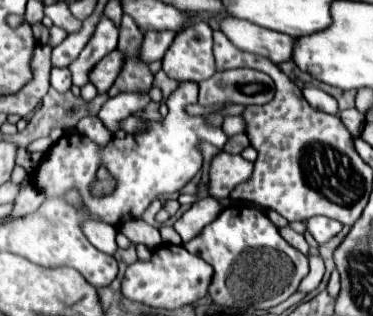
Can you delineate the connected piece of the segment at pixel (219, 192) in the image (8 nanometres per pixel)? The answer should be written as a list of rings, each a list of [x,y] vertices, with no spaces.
[[[221,152],[211,162],[209,192],[213,198],[229,198],[231,190],[247,182],[251,174],[253,174],[253,162],[245,160],[243,156]]]

